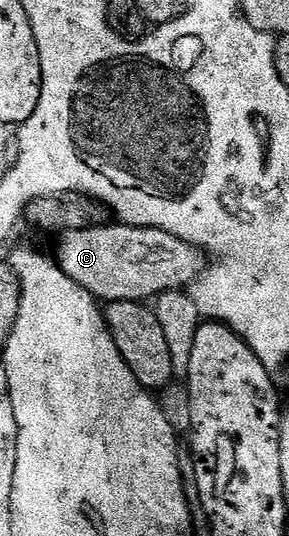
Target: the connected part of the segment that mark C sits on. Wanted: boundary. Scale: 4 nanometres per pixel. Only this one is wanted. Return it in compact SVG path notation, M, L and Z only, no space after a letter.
M113 221L95 229L64 232L60 239L61 244L58 245L57 257L55 256L56 265L63 273L67 273L67 277L71 277L71 281L75 281L93 294L94 299L104 301L106 304L115 301L145 303L156 300L158 296L168 291L188 288L201 277L201 272L207 266L206 256L200 249L154 227L128 227L126 223Z

